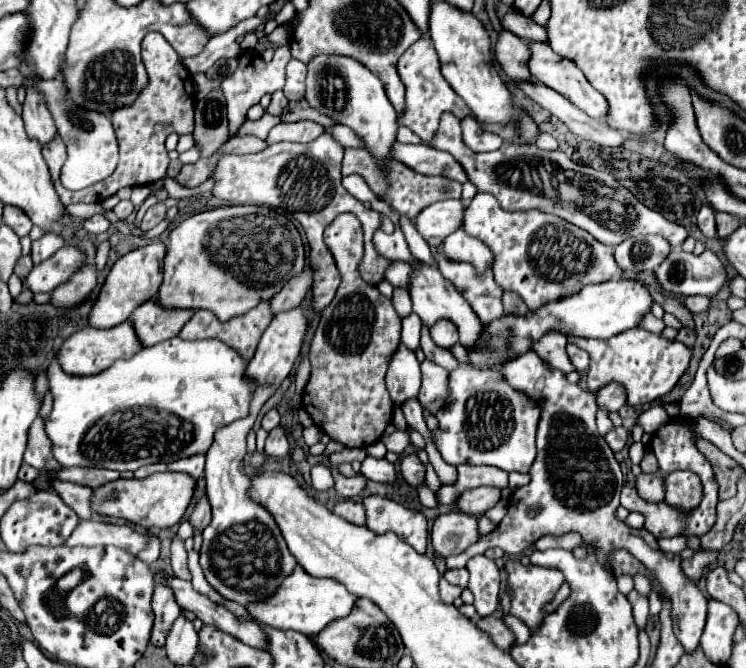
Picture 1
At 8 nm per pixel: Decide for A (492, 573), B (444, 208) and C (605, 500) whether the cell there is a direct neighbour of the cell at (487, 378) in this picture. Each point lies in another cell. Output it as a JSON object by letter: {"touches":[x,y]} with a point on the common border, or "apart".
{"A":"apart","B":"apart","C":{"touches":[540,411]}}

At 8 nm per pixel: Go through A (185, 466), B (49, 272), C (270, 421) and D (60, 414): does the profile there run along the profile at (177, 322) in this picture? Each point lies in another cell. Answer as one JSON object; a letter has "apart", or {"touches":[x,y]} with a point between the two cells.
{"A":"apart","B":"apart","C":"apart","D":{"touches":[160,342]}}

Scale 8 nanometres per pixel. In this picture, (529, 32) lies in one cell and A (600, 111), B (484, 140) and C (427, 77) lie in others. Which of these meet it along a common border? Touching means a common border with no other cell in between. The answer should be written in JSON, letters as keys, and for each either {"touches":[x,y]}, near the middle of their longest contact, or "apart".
{"A":{"touches":[539,41]},"B":"apart","C":"apart"}

